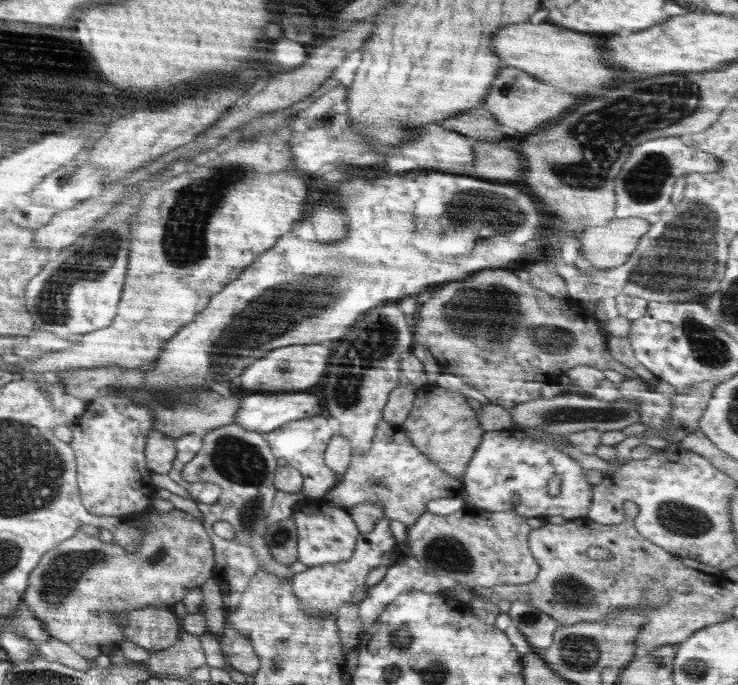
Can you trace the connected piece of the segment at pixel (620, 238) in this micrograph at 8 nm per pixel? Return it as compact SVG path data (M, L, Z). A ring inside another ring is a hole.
M616 218L614 222L610 222L604 228L588 228L580 250L583 252L584 258L598 271L610 270L616 266L626 263L628 257L635 251L635 248L643 235L648 233L650 222L642 218Z

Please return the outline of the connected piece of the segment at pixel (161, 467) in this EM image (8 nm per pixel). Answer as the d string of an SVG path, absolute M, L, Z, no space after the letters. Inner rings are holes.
M151 430L147 436L146 461L147 468L156 474L167 474L176 458L175 441L164 433Z

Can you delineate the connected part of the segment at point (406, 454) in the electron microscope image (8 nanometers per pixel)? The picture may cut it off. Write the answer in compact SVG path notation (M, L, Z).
M380 419L375 427L369 449L360 454L352 451L340 481L325 494L322 502L347 510L363 502L381 502L388 519L399 520L409 526L425 513L426 503L431 500L460 496L463 482L452 478L451 474L421 453L401 425L392 426Z

